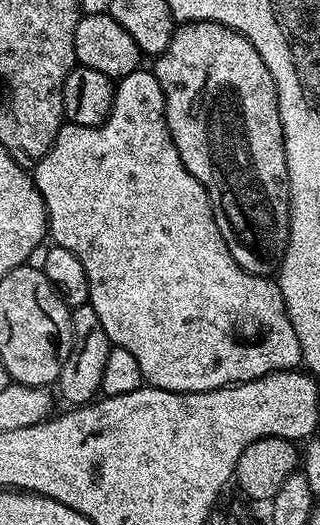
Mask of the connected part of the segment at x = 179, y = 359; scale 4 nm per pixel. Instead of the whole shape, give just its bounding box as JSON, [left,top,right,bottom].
[32,70,303,392]

